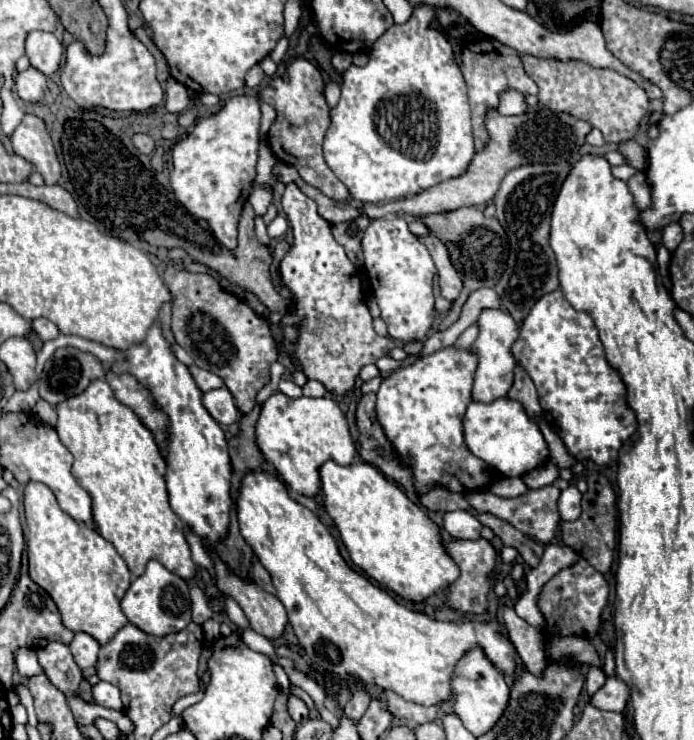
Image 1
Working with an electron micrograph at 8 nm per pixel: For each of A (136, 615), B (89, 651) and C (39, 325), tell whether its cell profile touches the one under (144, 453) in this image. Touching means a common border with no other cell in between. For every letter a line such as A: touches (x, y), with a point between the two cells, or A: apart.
A: touches (164, 567)
B: apart
C: apart

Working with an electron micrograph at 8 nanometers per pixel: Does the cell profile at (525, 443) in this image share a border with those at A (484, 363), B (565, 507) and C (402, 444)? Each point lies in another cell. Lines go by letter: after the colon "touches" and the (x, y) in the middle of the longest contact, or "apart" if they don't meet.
A: touches (489, 402)
B: apart
C: touches (468, 448)

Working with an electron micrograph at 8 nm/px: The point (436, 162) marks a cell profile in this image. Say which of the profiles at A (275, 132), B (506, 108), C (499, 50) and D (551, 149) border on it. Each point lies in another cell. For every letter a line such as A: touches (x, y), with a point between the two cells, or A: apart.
A: touches (326, 162)
B: apart
C: touches (469, 105)
D: touches (423, 189)

